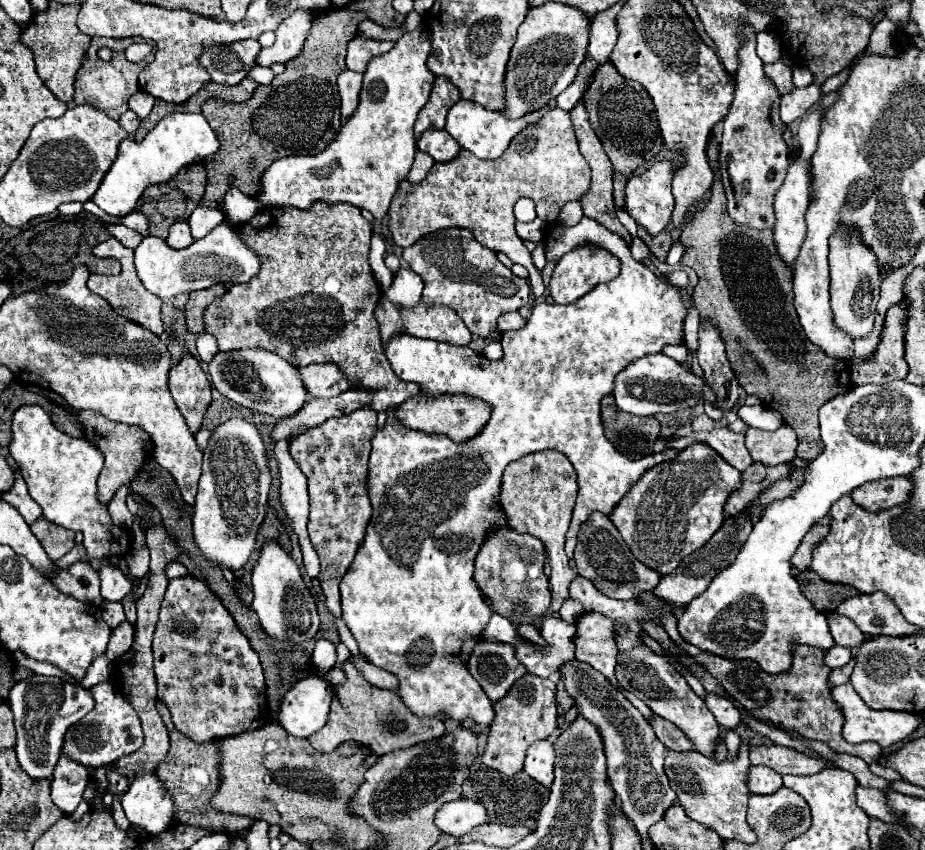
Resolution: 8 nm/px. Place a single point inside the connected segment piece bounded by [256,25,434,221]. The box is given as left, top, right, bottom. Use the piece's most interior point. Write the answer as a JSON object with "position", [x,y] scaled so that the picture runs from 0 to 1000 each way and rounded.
{"position":[403,178]}

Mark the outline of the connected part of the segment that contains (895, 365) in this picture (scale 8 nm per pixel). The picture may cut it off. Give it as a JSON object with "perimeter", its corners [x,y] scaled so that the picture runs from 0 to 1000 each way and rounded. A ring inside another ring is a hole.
{"perimeter":[[[971,356],[960,364],[954,389],[954,401],[941,425],[921,425],[921,451],[962,451],[977,446],[982,427],[977,425],[977,378],[982,373],[982,356]]]}

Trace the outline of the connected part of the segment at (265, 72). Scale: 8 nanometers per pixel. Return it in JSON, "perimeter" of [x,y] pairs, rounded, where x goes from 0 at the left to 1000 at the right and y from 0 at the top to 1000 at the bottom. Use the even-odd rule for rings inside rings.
{"perimeter":[[[281,76],[272,79],[272,84],[268,84],[268,91],[275,93],[277,98],[283,98],[283,100],[290,100],[294,93],[296,93],[296,86],[292,81],[285,81]]]}

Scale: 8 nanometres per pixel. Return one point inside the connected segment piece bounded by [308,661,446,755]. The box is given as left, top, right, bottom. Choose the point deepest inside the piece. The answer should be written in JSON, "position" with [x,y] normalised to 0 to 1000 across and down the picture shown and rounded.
{"position":[409,846]}

